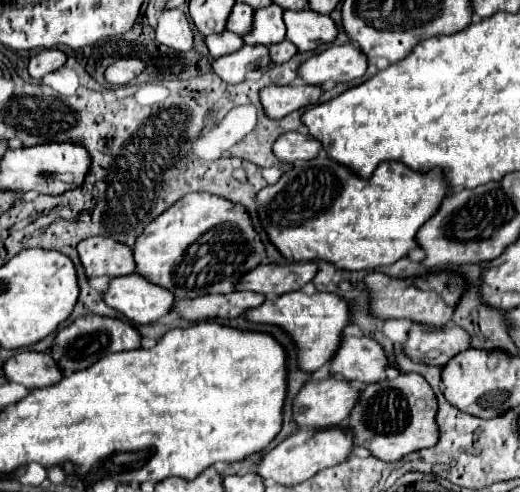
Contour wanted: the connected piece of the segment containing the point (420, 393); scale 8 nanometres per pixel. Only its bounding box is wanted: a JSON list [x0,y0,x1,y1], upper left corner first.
[347,373,439,461]

